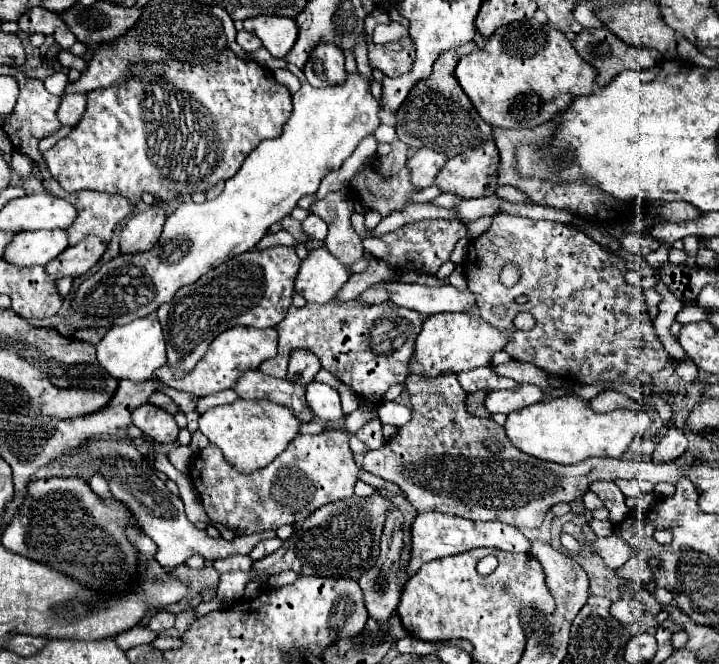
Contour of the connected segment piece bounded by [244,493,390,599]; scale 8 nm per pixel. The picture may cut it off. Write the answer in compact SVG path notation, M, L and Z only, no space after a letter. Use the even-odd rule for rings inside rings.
M378 493L366 497L362 501L362 509L360 509L360 497L356 495L348 497L348 501L336 501L336 503L328 503L316 509L310 517L294 525L292 537L286 539L284 545L276 553L252 563L252 573L256 577L250 579L244 599L254 599L258 595L262 577L270 577L286 569L292 569L298 575L348 577L348 579L358 581L360 575L366 573L370 565L376 563L386 509L390 509L388 499Z

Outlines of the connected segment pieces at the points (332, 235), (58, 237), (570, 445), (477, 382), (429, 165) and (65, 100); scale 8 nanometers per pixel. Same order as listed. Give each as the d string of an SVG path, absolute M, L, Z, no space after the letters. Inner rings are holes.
M332 191L322 201L310 207L310 213L320 215L328 223L328 235L324 239L326 249L342 265L346 265L346 269L350 269L350 265L356 263L364 253L362 239L350 225L352 211L354 199L348 191Z
M62 229L54 231L22 231L4 249L4 259L12 265L32 267L46 265L68 247L68 237Z
M572 395L528 405L510 413L504 423L506 435L516 449L524 451L526 455L562 465L580 463L588 457L622 457L630 443L644 435L648 427L648 409L616 409L612 413L594 413L588 407L588 401Z
M478 367L478 369L472 369L472 371L464 371L464 373L458 373L456 375L462 389L466 393L472 393L472 391L480 391L480 389L486 389L486 391L496 391L496 389L516 389L518 383L508 379L508 377L498 377L492 367Z
M418 149L406 163L410 177L412 177L412 185L416 185L416 189L426 189L434 183L436 173L442 169L442 165L446 163L446 155L438 153L434 149Z
M70 93L64 94L58 109L58 119L62 125L74 127L86 108L86 94Z

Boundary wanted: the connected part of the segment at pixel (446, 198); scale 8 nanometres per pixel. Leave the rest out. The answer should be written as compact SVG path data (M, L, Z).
M440 193L432 203L436 205L436 207L444 207L444 209L452 209L458 201L462 201L460 197L456 197L456 195L450 195L450 193Z

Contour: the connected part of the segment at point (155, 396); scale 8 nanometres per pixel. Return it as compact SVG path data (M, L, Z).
M160 391L152 393L152 397L148 397L148 403L156 405L156 407L160 407L160 409L164 409L164 411L172 413L172 415L178 411L178 405L176 405L168 395L164 395L164 393L160 393Z

